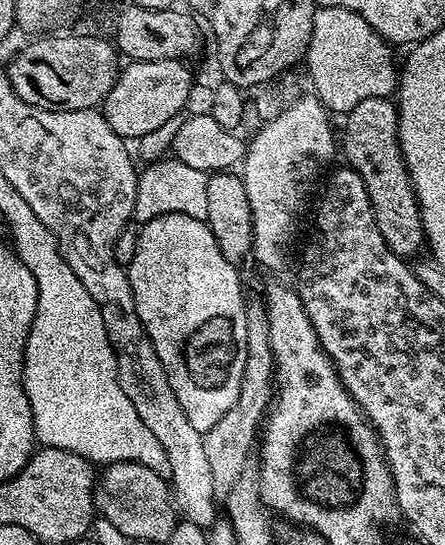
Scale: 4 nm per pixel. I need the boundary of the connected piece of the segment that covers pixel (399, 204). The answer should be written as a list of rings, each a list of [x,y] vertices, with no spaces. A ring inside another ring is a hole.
[[[365,97],[365,101],[353,105],[351,111],[346,112],[347,124],[341,127],[341,155],[344,155],[346,166],[354,169],[365,181],[365,189],[369,193],[369,201],[373,209],[373,217],[377,221],[377,229],[381,229],[381,237],[385,237],[385,245],[393,249],[393,253],[404,257],[412,257],[419,250],[424,250],[425,236],[423,222],[419,212],[419,202],[411,184],[411,174],[403,161],[403,154],[399,148],[399,109],[390,98]]]

